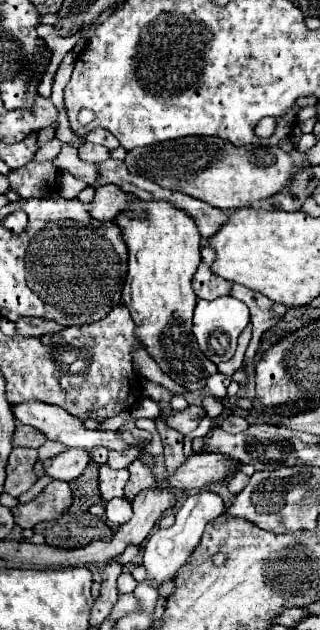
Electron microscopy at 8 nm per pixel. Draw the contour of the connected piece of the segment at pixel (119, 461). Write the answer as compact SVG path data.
M130 447L130 449L124 449L124 451L110 451L106 465L112 467L112 469L124 469L134 459L138 459L138 455L140 455L140 451L136 447Z

